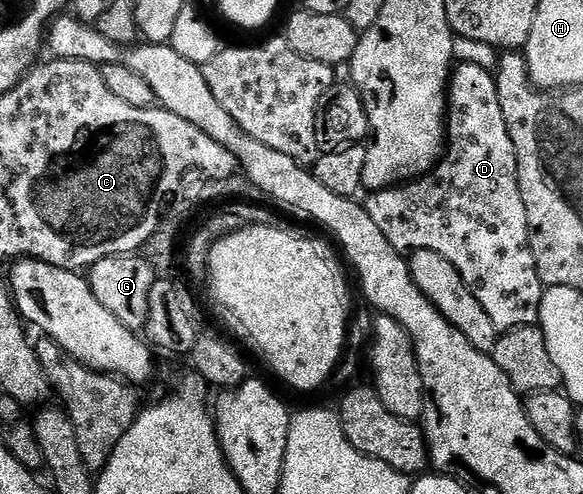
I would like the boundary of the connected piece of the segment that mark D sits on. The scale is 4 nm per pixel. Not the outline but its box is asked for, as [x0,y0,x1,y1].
[363,64,546,331]

